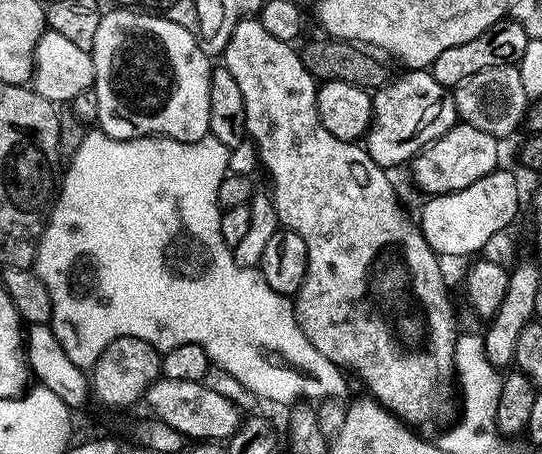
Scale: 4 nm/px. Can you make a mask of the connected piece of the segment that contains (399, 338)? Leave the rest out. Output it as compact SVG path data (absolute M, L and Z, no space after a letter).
M254 16L244 17L235 24L233 35L229 35L229 43L221 54L221 65L229 71L229 75L233 75L233 80L237 83L237 88L241 91L241 99L245 99L245 123L247 124L247 137L255 145L258 153L258 164L264 169L267 168L267 173L271 176L271 186L269 192L271 194L271 202L277 211L277 219L282 228L293 231L297 235L301 235L301 239L305 239L305 251L307 252L307 270L305 271L305 279L301 283L298 293L294 294L293 304L295 307L295 316L299 319L299 325L305 331L305 335L309 339L309 343L313 343L313 347L317 347L317 351L321 351L321 355L325 355L325 359L329 359L332 363L339 366L340 369L346 371L348 374L356 373L365 384L371 388L370 396L378 401L380 405L385 406L396 417L402 419L404 422L412 423L416 421L417 424L423 425L426 421L431 421L436 417L439 421L447 421L451 423L457 417L457 389L453 384L455 377L455 342L457 338L457 328L455 329L455 305L451 302L451 293L447 290L447 281L443 278L443 269L440 258L431 250L429 243L425 243L423 232L419 230L418 224L414 220L407 218L405 210L399 206L399 201L395 198L395 189L391 186L388 170L381 168L377 163L371 161L371 157L367 154L366 148L362 144L354 141L342 141L337 139L337 135L329 135L329 131L325 131L325 127L321 123L321 119L317 115L317 107L315 106L315 90L317 88L317 80L305 67L300 57L300 50L294 44L282 41L281 39L273 39L273 35L269 35L269 31L265 31L265 27L261 27L261 23Z

